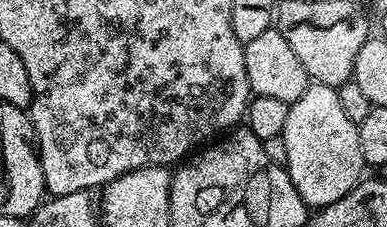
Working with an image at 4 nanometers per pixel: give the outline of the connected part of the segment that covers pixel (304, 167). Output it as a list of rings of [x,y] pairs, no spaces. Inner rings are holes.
[[[317,82],[307,86],[305,93],[291,104],[281,138],[285,141],[287,176],[308,208],[318,209],[333,205],[333,201],[341,201],[341,197],[345,197],[345,193],[349,193],[349,189],[356,187],[364,178],[359,129],[341,109],[336,88]]]

